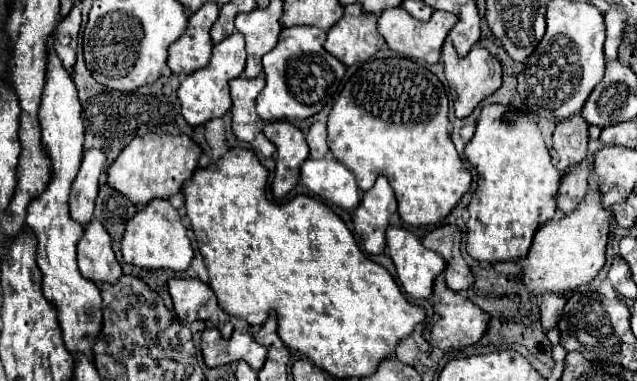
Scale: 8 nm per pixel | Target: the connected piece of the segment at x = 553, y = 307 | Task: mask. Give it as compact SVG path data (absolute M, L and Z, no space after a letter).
M545 293L541 297L541 305L539 305L539 313L541 313L541 325L543 325L543 331L549 331L549 329L555 329L561 315L563 315L563 307L565 307L565 301L567 297L559 297L559 295L553 295L553 293Z

